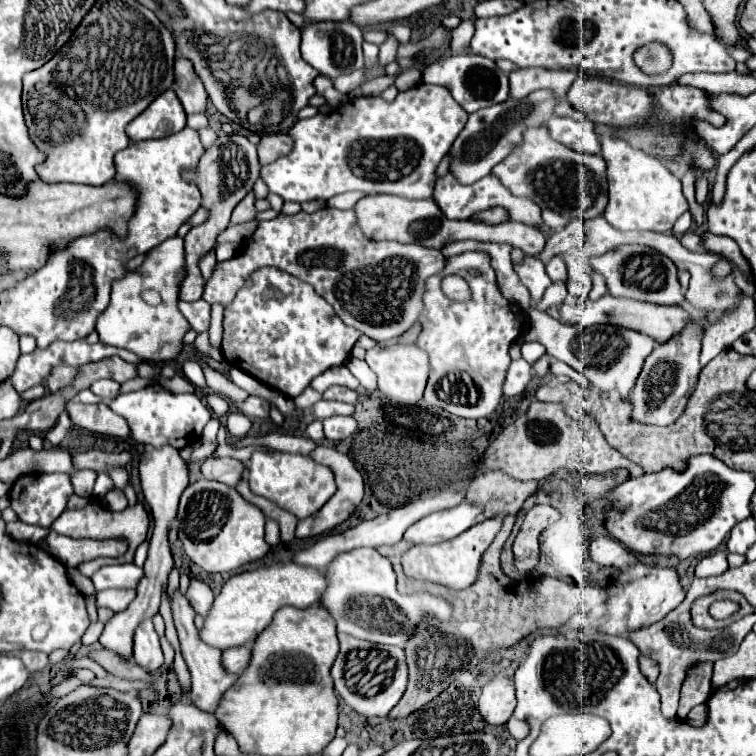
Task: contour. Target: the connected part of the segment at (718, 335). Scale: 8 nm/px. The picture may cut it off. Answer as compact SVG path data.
M742 294L742 300L738 300L738 308L734 308L734 312L726 316L726 320L718 320L716 326L706 328L700 356L702 366L706 366L722 350L730 348L736 338L752 330L752 310L754 310L752 296Z

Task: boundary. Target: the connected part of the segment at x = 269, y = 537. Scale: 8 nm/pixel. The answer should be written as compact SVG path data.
M272 518L266 520L266 542L270 546L276 546L280 542L280 528L278 528L278 522Z

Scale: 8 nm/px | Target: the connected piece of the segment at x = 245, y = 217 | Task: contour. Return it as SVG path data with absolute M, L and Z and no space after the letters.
M250 192L232 212L232 224L244 224L256 220L256 210L254 210L254 194Z

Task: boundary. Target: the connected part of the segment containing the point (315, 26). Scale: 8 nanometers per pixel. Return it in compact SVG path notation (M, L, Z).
M310 22L302 28L302 58L312 64L320 74L328 78L338 78L340 74L350 74L364 68L362 56L362 30L352 22Z

